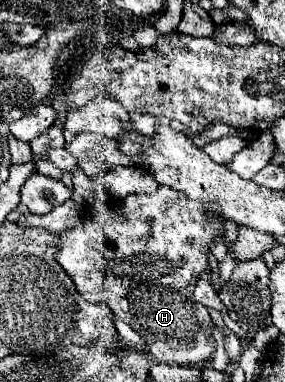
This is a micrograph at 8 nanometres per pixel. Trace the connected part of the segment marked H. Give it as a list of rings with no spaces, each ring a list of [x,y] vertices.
[[[159,186],[155,194],[129,194],[123,200],[107,202],[107,198],[101,196],[89,206],[87,216],[79,226],[71,228],[71,232],[59,234],[55,260],[73,280],[79,294],[87,302],[107,304],[113,314],[137,330],[155,362],[193,366],[209,360],[215,352],[215,342],[209,330],[211,316],[207,308],[193,298],[199,274],[209,266],[205,254],[209,244],[215,236],[223,240],[223,218],[215,214],[217,220],[207,220],[205,212],[207,208],[203,204],[187,200],[187,196],[173,188]]]

